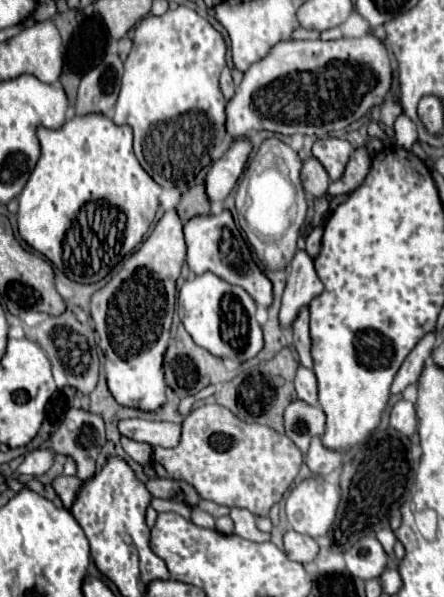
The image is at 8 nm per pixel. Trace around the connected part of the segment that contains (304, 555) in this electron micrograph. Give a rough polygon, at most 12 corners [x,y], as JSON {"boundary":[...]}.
{"boundary":[[285,533],[285,553],[297,563],[311,563],[319,545],[313,537]]}

